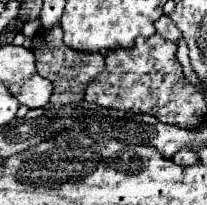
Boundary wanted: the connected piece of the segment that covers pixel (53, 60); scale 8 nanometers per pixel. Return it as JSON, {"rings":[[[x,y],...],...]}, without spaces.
{"rings":[[[55,23],[51,29],[39,29],[33,35],[33,45],[31,51],[35,55],[35,67],[37,73],[45,79],[49,79],[53,83],[53,95],[51,95],[51,103],[61,107],[67,103],[77,103],[83,99],[85,95],[85,87],[91,79],[97,77],[97,73],[103,71],[105,59],[101,53],[83,53],[83,51],[75,51],[69,45],[63,43],[63,31],[61,25]]]}

